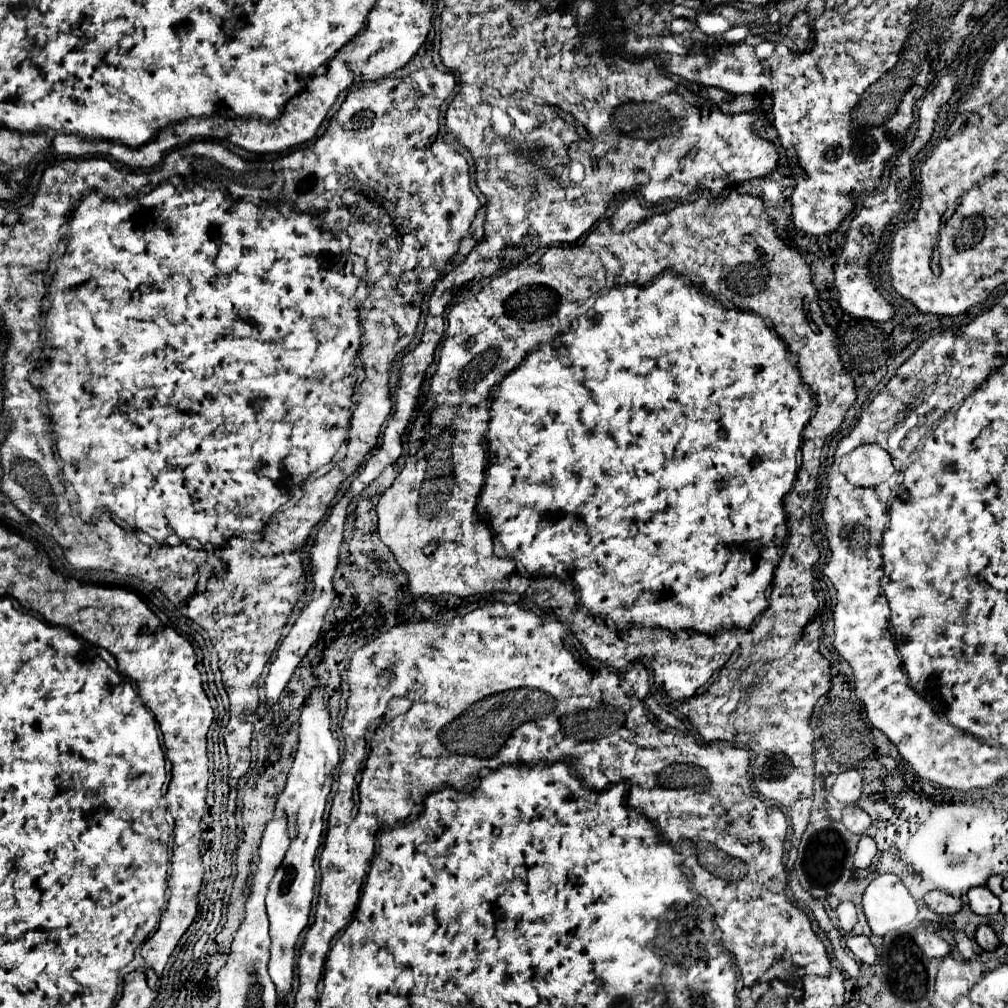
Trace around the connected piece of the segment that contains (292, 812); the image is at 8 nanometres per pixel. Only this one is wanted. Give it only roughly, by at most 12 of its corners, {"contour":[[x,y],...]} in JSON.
{"contour":[[315,687],[275,813],[291,845],[267,915],[269,975],[291,991],[309,921],[315,855],[339,763],[329,695]]}

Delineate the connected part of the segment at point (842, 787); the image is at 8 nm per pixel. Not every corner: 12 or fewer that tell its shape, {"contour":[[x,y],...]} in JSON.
{"contour":[[855,769],[837,775],[831,793],[837,801],[853,805],[863,789]]}

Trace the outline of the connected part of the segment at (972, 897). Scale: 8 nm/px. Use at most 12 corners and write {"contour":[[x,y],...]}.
{"contour":[[983,885],[971,887],[969,907],[977,915],[995,915],[1001,901]]}

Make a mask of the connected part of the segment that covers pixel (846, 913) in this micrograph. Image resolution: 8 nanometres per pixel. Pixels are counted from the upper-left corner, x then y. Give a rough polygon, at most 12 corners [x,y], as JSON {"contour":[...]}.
{"contour":[[851,901],[837,907],[837,921],[843,933],[857,923],[857,907]]}

